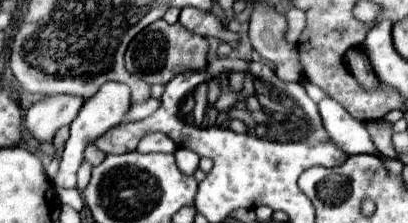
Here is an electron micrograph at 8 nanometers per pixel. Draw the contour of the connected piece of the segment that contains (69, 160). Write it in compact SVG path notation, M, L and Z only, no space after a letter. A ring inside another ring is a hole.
M105 83L91 99L87 99L77 115L77 119L71 123L71 137L67 139L61 156L61 165L59 165L59 173L53 179L53 183L57 183L59 187L75 187L77 183L77 171L83 159L83 151L85 147L95 141L97 137L101 137L105 131L109 131L111 127L119 125L125 121L125 113L131 107L131 97L129 97L129 87L123 83Z

